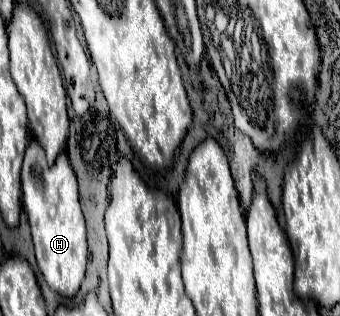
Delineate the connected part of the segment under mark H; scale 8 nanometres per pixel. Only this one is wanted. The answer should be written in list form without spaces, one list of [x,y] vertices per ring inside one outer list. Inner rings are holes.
[[[30,137],[22,167],[22,205],[30,221],[36,261],[46,283],[62,297],[74,297],[84,281],[88,263],[86,221],[80,207],[80,191],[72,163],[62,151],[54,165],[48,165],[42,145]],[[32,169],[40,169],[40,181],[32,177]]]

